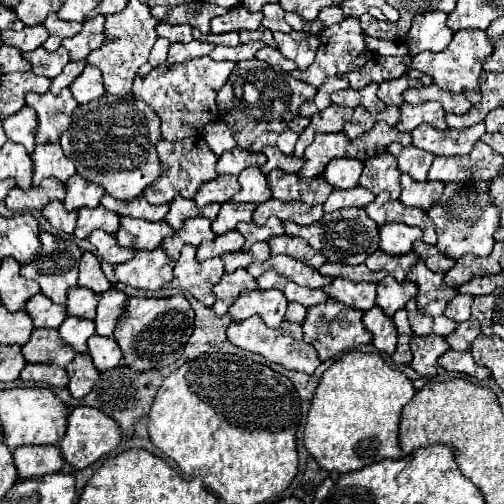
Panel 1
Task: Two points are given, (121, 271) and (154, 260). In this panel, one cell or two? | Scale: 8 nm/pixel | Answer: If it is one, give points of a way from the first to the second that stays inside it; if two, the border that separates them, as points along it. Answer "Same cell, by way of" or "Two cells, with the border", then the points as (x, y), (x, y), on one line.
Same cell, by way of (142, 269)

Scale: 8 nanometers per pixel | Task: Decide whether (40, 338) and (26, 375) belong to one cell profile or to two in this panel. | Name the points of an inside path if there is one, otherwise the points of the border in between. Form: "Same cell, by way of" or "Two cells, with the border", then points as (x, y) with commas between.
Two cells, with the border (27, 363), (42, 363), (43, 365), (56, 365), (57, 367), (66, 369)

